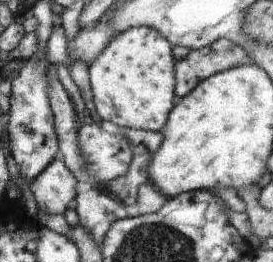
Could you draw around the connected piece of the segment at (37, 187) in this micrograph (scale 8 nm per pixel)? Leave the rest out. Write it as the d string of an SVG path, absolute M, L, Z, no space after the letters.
M55 158L29 186L39 210L48 214L63 214L73 206L76 193L76 177L68 167Z

